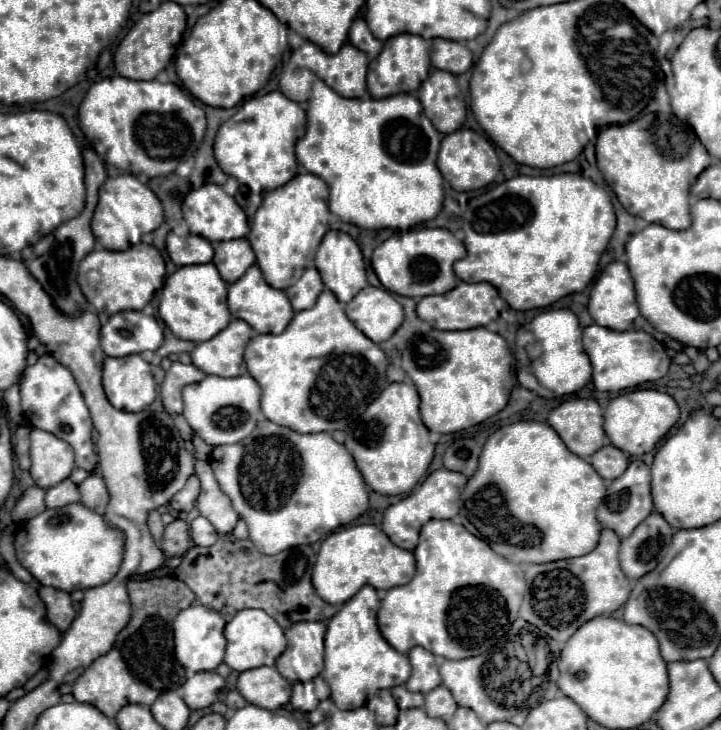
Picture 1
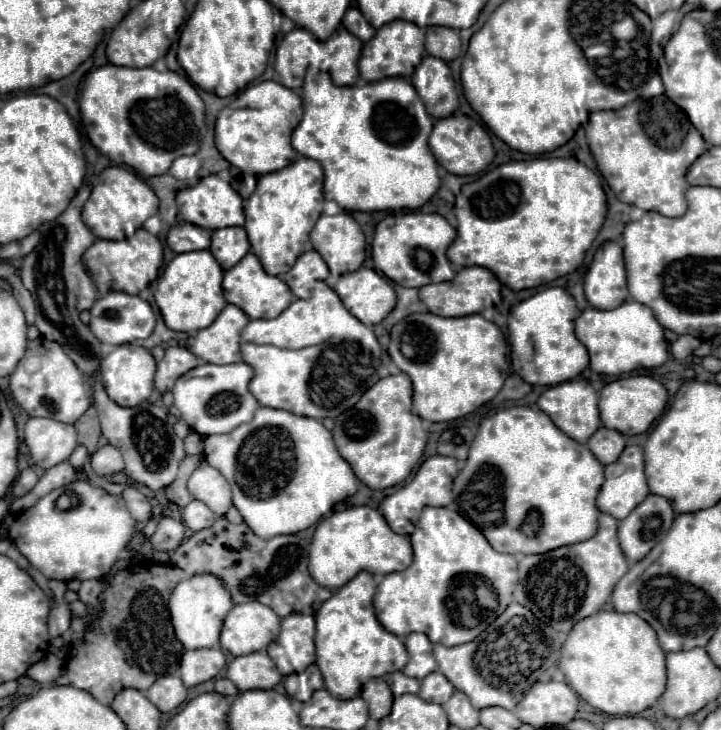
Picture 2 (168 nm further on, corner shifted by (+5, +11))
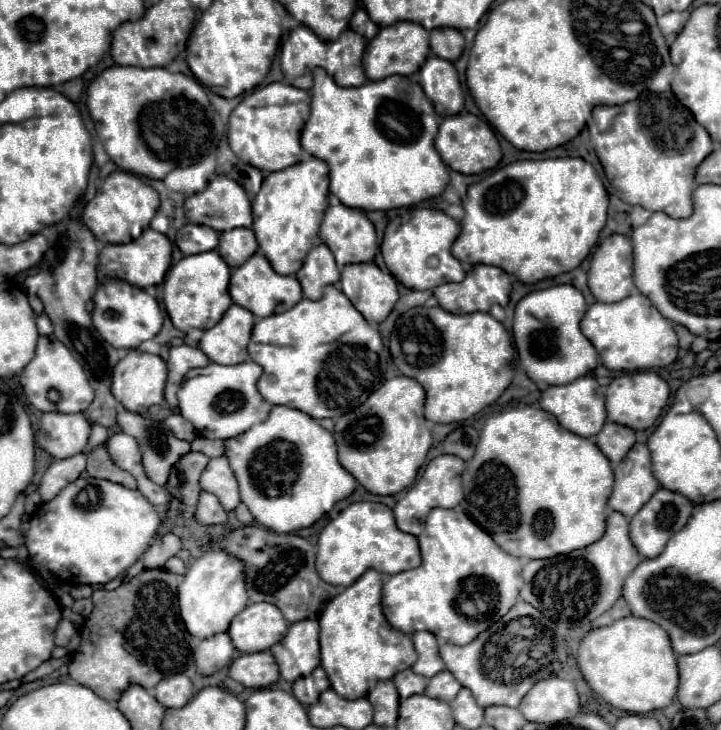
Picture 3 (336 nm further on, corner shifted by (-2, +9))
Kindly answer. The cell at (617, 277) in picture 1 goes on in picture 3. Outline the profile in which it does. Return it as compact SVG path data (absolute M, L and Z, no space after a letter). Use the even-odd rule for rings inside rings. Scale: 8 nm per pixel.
M624 235L606 237L592 255L588 287L596 301L616 303L636 291L632 281L632 243Z

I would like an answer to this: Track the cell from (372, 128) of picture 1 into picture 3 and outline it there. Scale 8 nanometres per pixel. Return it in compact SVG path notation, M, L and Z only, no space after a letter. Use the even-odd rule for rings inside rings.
M316 69L310 99L310 119L302 129L302 147L310 155L328 163L330 193L336 195L342 205L362 211L388 211L436 197L448 185L448 167L434 149L434 137L438 131L436 113L422 87L412 89L406 77L392 75L382 81L366 81L360 87L340 87L324 69Z

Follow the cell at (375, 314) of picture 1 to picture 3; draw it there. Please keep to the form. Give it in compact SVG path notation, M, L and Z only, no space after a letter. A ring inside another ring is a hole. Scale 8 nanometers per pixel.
M372 261L344 267L340 289L368 323L384 321L398 301L396 279Z

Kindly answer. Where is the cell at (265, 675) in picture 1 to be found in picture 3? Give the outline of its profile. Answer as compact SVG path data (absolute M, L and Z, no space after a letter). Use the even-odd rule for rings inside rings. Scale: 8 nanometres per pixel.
M270 651L246 653L232 661L228 675L244 687L268 687L278 679L278 667Z

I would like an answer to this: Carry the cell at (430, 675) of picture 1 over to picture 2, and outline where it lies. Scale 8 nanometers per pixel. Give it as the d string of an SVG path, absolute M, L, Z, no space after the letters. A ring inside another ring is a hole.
M411 633L405 637L405 647L409 653L409 663L403 667L403 673L413 679L423 679L437 669L433 657L433 643L423 633Z

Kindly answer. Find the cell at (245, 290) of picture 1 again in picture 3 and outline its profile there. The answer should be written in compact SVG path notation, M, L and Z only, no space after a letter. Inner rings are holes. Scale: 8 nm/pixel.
M254 253L244 265L232 271L230 295L236 305L252 311L256 317L268 317L294 307L302 299L302 287L294 275L278 275L264 255Z

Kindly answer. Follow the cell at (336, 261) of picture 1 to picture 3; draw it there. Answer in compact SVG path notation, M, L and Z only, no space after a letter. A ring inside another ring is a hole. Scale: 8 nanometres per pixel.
M344 205L328 207L320 225L320 239L332 249L338 267L344 267L348 263L364 263L372 261L376 251L378 251L378 239L376 239L376 229L366 217L364 211L360 209L350 209Z

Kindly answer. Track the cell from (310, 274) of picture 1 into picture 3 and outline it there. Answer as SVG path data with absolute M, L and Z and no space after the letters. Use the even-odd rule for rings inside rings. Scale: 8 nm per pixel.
M324 243L314 247L308 253L302 269L296 273L296 277L302 285L302 291L304 291L306 299L312 299L312 301L320 299L322 289L326 285L338 283L338 279L340 279L340 269L334 261L334 255L332 255L330 247L324 245Z

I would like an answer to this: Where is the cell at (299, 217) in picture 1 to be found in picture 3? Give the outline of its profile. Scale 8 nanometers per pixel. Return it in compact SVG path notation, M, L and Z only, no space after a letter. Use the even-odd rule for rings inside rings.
M310 157L284 171L274 171L262 181L262 189L252 201L254 233L260 253L270 261L272 269L280 275L294 275L308 251L318 239L318 229L328 207L328 165L322 159Z

